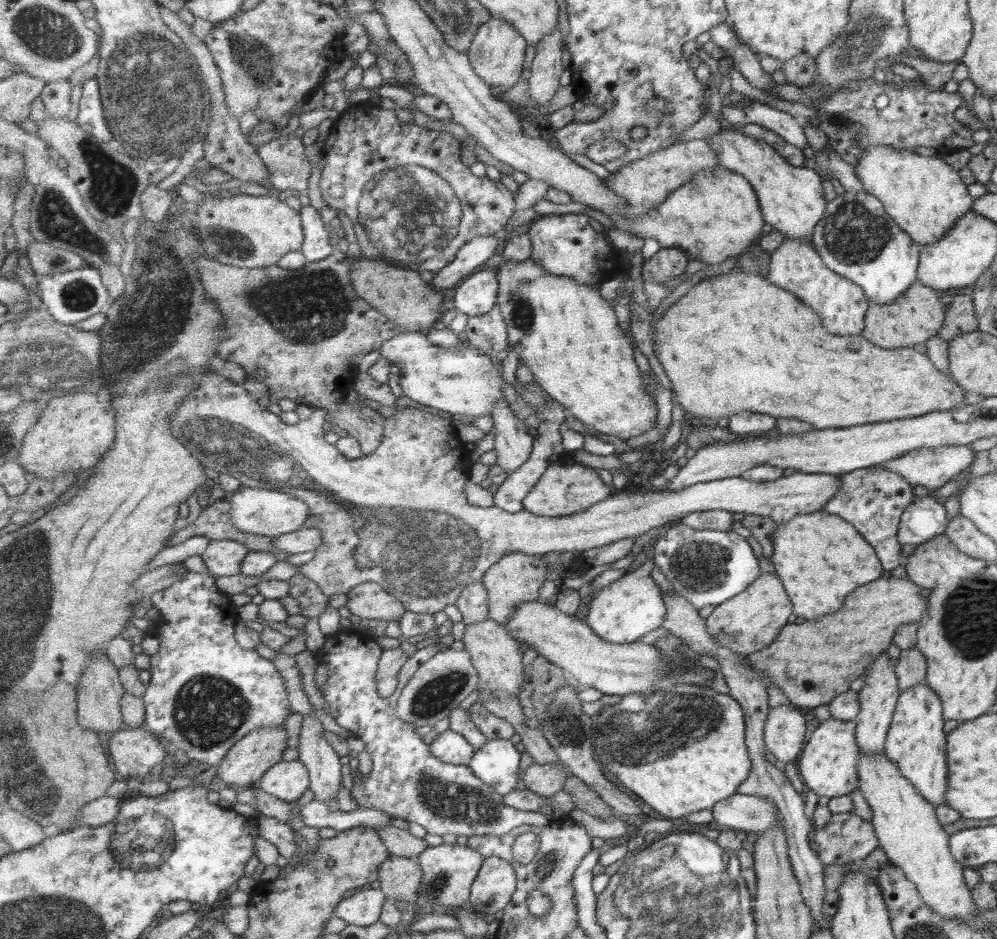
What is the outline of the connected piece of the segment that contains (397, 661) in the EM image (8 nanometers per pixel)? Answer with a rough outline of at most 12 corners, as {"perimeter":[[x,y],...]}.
{"perimeter":[[384,650],[377,672],[377,690],[391,697],[400,687],[408,656]]}

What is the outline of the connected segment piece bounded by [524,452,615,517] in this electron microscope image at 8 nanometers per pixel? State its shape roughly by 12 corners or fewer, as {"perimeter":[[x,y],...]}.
{"perimeter":[[565,452],[525,497],[539,516],[571,516],[614,493]]}

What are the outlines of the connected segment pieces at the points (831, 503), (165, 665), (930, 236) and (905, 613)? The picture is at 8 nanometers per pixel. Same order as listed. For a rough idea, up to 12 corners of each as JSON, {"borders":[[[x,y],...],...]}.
{"borders":[[[894,472],[837,475],[821,509],[848,522],[882,570],[903,565],[896,532],[914,496]],[[213,576],[152,594],[145,726],[195,768],[283,727],[287,686],[237,643]],[[867,148],[862,191],[928,245],[973,199],[939,157]],[[876,578],[745,658],[794,708],[828,705],[926,592]]]}

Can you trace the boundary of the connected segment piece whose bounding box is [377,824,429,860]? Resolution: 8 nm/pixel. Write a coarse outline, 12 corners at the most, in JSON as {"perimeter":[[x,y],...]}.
{"perimeter":[[388,824],[377,830],[391,855],[417,860],[423,837]]}

